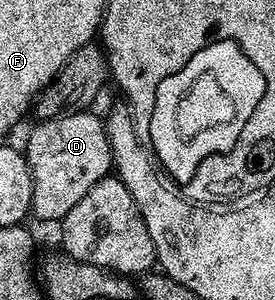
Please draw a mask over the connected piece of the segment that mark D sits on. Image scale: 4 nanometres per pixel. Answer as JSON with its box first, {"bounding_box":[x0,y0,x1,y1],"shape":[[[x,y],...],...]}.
{"bounding_box":[22,112,113,222],"shape":[[[81,112],[79,114],[63,114],[57,118],[45,118],[37,121],[36,127],[28,134],[28,147],[23,147],[22,153],[28,160],[30,176],[32,177],[32,198],[30,214],[34,219],[41,218],[44,222],[63,220],[66,212],[86,196],[86,192],[94,184],[98,184],[100,178],[109,177],[113,169],[112,153],[110,152],[110,140],[106,136],[104,127],[105,119],[99,118],[93,112]]]}

